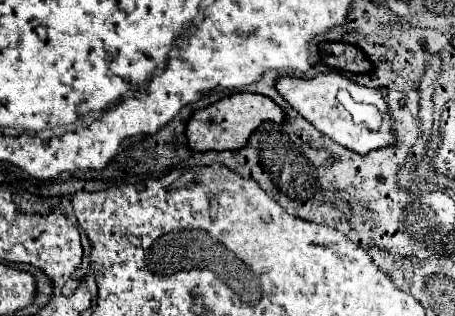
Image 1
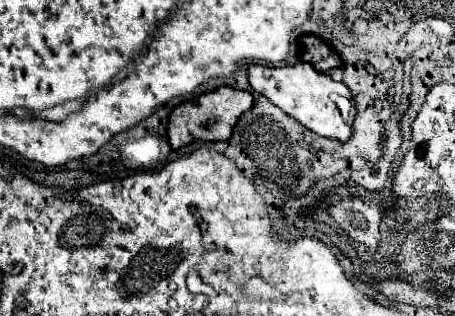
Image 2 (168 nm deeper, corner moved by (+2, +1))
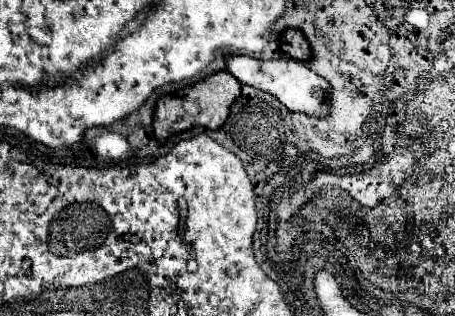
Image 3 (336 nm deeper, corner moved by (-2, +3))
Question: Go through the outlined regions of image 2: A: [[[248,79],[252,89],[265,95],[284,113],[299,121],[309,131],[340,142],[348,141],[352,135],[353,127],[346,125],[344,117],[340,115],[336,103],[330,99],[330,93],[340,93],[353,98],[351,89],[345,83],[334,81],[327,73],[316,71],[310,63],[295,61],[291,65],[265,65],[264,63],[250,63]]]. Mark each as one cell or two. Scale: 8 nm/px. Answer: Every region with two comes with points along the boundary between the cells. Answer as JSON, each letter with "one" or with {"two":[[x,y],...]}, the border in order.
{"A":"one"}

